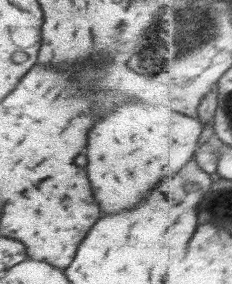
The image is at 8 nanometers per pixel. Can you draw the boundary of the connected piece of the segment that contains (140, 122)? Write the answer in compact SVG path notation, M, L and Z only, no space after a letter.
M133 101L133 103L125 103L125 105L113 107L107 115L103 115L103 117L89 129L89 133L87 133L87 145L85 145L85 157L87 157L85 171L87 171L87 177L89 177L91 189L93 189L93 197L97 199L101 211L121 211L121 209L129 209L129 207L137 205L137 201L143 199L145 191L149 191L163 175L167 175L167 173L173 173L173 175L179 173L179 169L183 169L183 165L189 163L191 157L193 157L198 150L201 141L197 139L197 137L201 137L201 133L203 133L203 123L195 115L193 115L193 117L187 117L187 115L183 115L181 111L179 111L179 113L177 113L177 111L163 111L163 109L157 109L157 107L153 107L153 105L139 103L139 101Z

